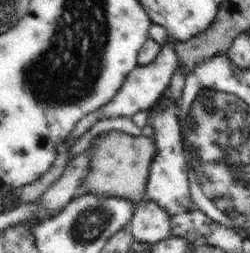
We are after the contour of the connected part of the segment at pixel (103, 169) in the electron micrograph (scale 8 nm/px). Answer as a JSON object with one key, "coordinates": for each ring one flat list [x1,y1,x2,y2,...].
{"coordinates":[[114,129,100,133,93,140,90,168,86,178,82,180,80,193,88,192,103,194,110,198,124,198,134,204,142,201,148,182,150,162,156,154,154,138,142,134,133,136]]}

